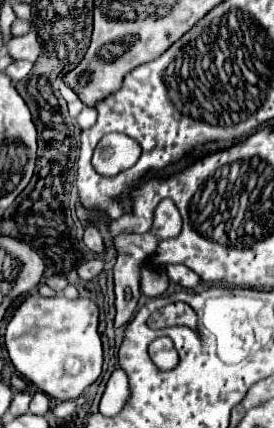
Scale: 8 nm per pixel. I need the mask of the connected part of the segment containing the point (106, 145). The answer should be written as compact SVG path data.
M106 134L96 150L92 164L102 176L116 176L122 170L134 166L140 158L140 146L126 134Z

